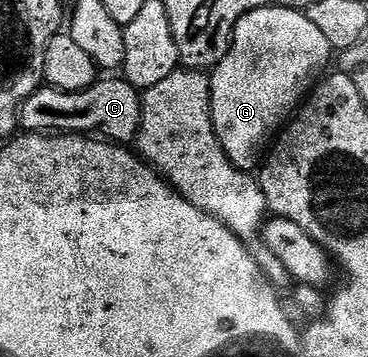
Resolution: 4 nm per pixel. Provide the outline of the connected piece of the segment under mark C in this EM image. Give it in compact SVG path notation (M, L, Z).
M103 77L84 91L58 91L56 87L46 85L35 91L25 102L21 112L21 127L27 133L74 133L90 136L98 133L119 145L127 145L138 136L139 126L143 120L143 101L141 91L134 82L126 83L119 77Z

